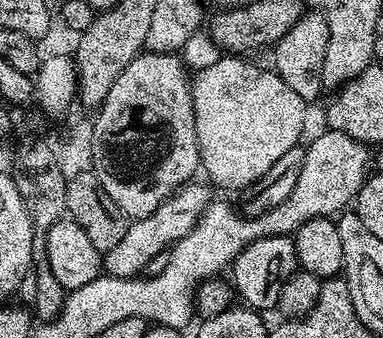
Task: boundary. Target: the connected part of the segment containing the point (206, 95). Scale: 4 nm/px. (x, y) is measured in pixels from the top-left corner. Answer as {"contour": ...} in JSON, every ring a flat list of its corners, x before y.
{"contour":[[236,54,221,55,218,62,195,73,191,81,201,169,210,176,209,181,214,186,235,189,236,192,262,178,287,150,301,143,300,138,305,135,304,114,308,105,275,71,260,68,246,60,249,59]]}

